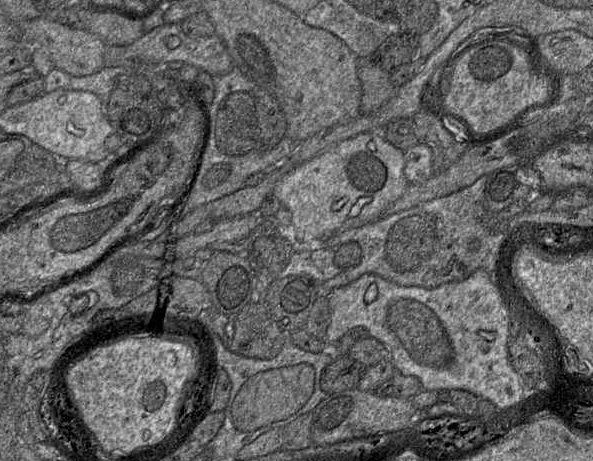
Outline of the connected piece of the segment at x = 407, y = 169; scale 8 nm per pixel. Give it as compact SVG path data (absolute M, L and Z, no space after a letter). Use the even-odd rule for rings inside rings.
M418 143L404 151L404 175L409 184L421 184L434 174L434 161L429 146Z

